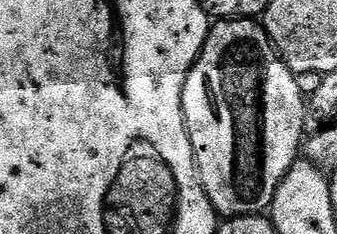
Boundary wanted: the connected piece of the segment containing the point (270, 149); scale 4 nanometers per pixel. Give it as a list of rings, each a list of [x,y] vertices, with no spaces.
[[[223,18],[212,23],[211,33],[208,34],[205,46],[196,58],[183,87],[183,117],[193,146],[195,171],[199,173],[199,183],[202,184],[209,202],[215,207],[220,217],[258,216],[266,213],[271,207],[277,186],[283,181],[287,171],[295,165],[295,161],[300,159],[301,145],[305,140],[305,92],[299,89],[299,84],[295,80],[298,80],[296,73],[290,72],[286,62],[279,57],[262,23],[251,18]]]

